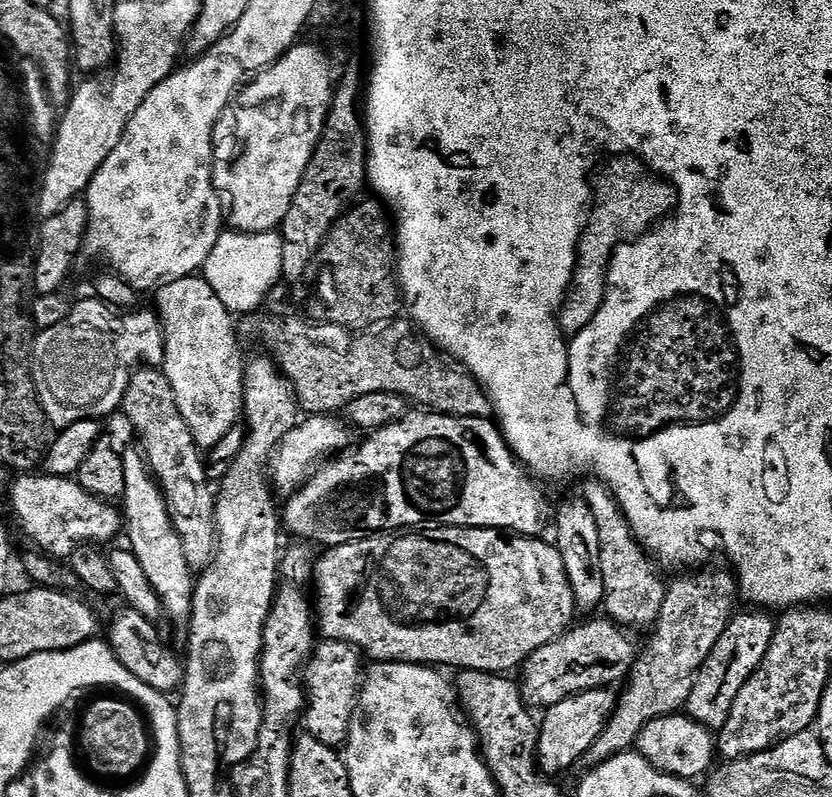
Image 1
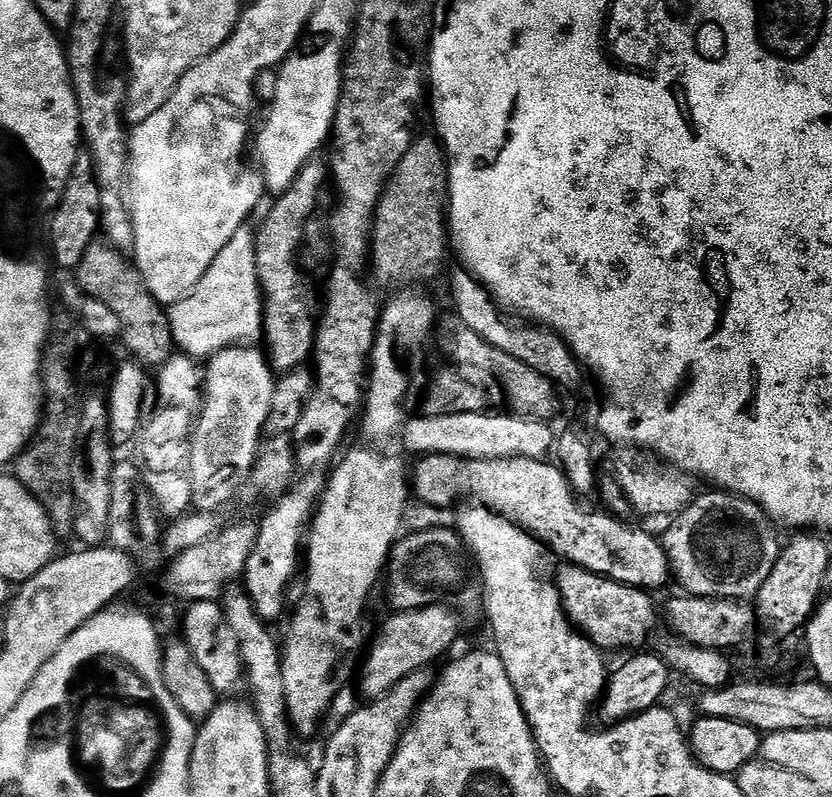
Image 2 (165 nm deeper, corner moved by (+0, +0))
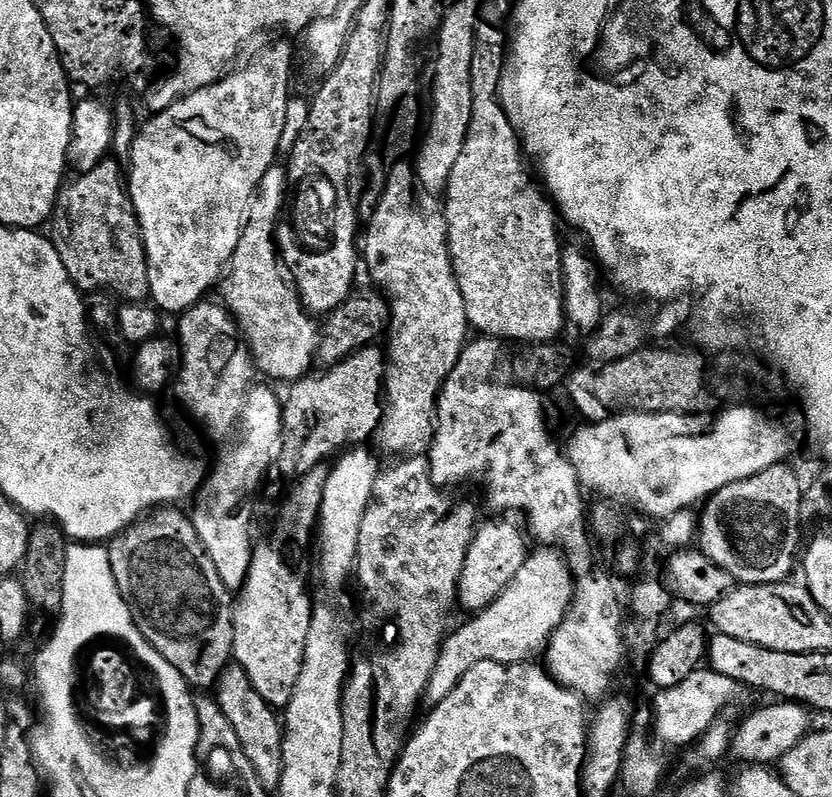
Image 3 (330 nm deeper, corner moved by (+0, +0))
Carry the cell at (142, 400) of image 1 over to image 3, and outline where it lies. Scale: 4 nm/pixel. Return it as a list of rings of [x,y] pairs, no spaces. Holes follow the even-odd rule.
[[[115,158],[101,162],[94,170],[75,177],[77,180],[61,191],[58,207],[50,221],[50,239],[58,250],[70,278],[81,293],[105,291],[115,294],[124,302],[144,302],[150,296],[148,254],[144,245],[144,231],[140,229],[140,215],[136,213],[136,200],[128,193],[124,172]]]

